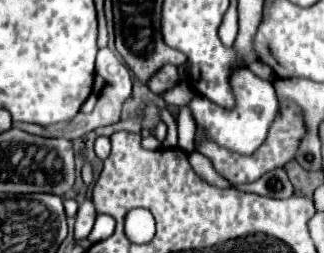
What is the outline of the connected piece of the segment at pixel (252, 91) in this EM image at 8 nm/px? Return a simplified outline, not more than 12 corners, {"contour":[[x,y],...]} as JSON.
{"contour":[[249,68],[231,76],[233,108],[189,102],[219,146],[253,154],[277,114],[269,80]]}

